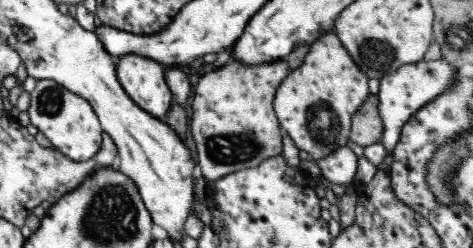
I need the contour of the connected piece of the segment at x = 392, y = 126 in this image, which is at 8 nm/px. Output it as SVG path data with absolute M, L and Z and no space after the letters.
M440 57L437 60L421 60L416 63L405 64L405 66L397 68L393 74L378 79L379 85L376 97L379 119L383 124L380 144L387 150L387 153L393 151L397 140L400 138L401 128L408 122L409 118L419 108L423 108L425 104L433 100L435 96L446 91L450 87L455 73L457 73L457 69L451 69L451 64Z

